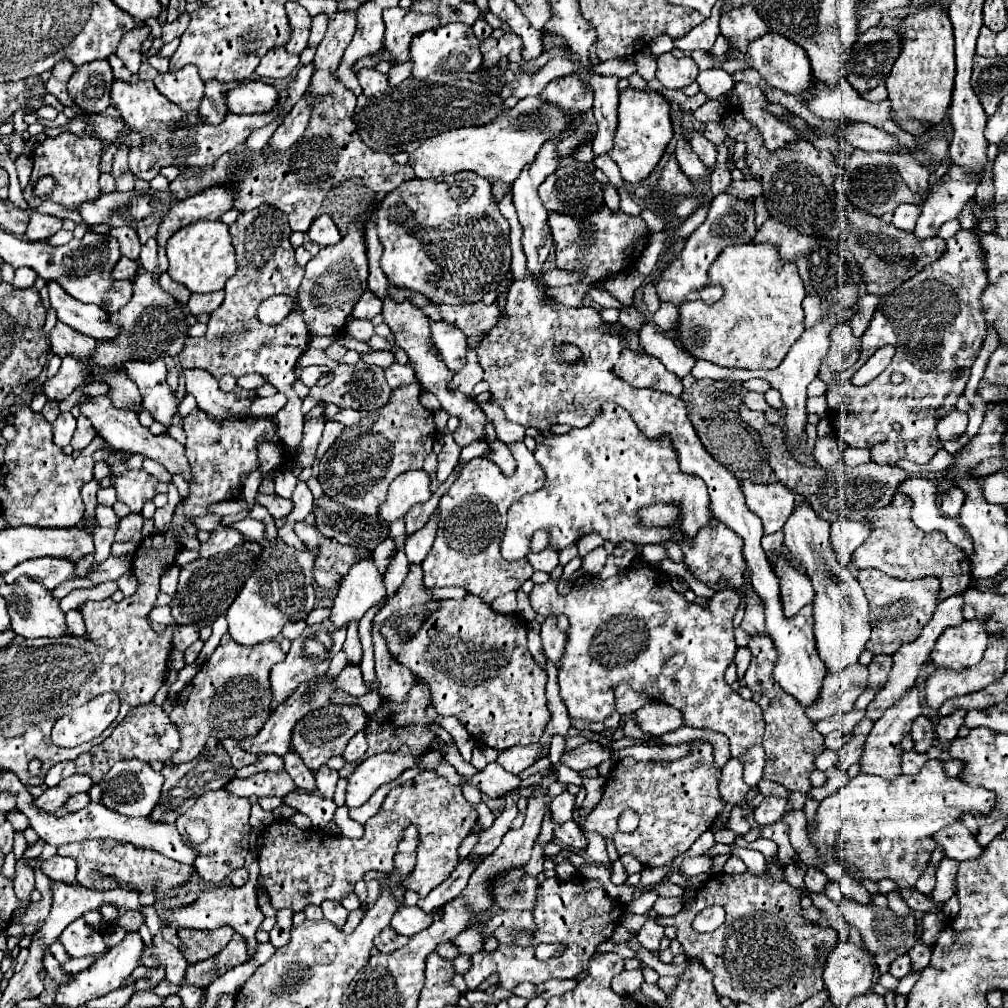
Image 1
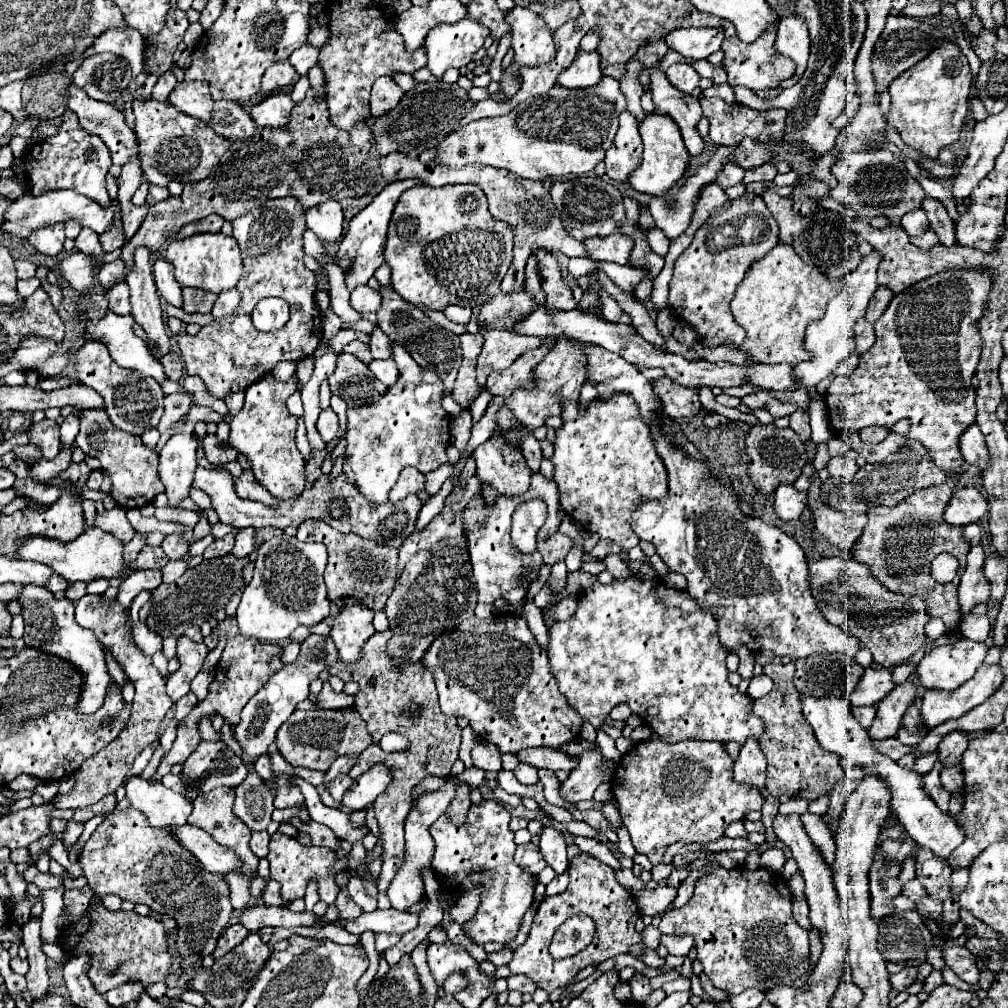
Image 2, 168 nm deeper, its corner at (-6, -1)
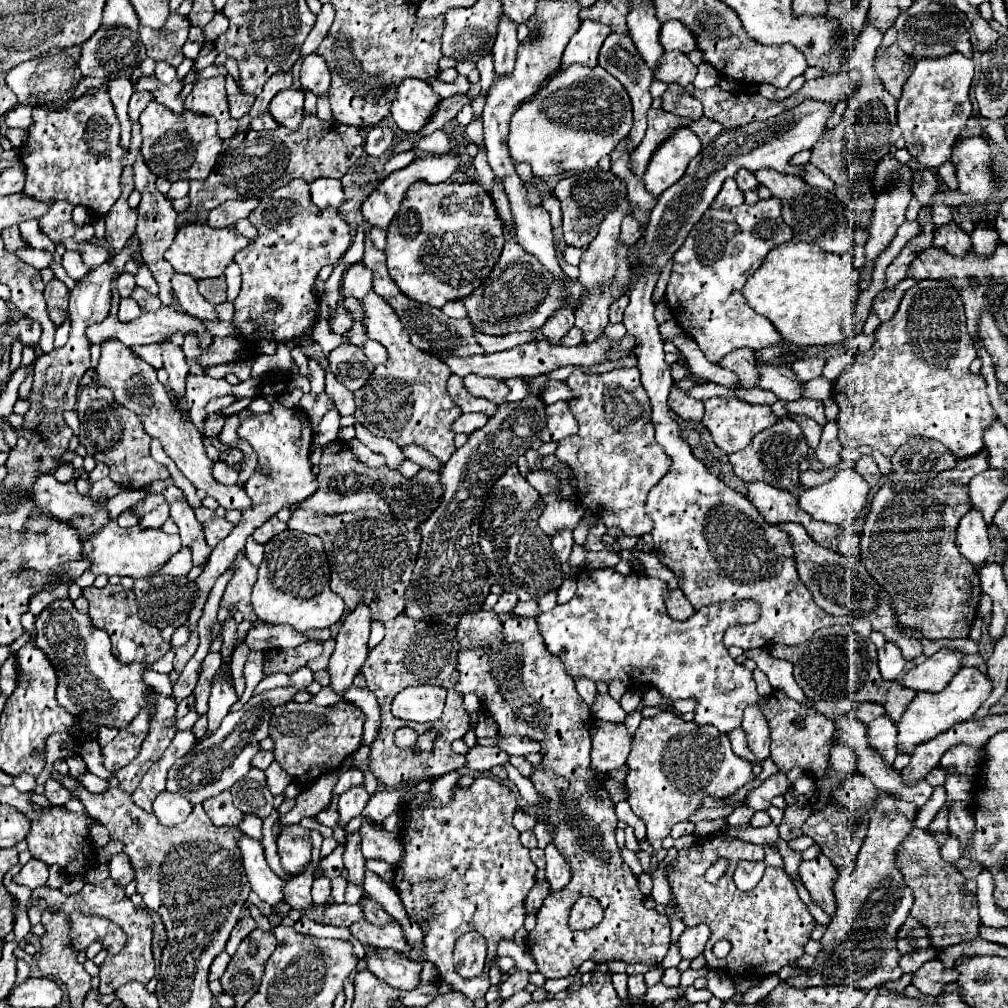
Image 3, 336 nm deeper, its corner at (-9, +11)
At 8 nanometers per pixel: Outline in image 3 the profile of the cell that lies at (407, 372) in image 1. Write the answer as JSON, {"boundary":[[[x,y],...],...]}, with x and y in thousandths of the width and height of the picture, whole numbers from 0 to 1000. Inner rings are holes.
{"boundary":[[[368,336],[362,338],[360,348],[362,348],[364,356],[366,356],[370,362],[376,362],[376,360],[382,360],[382,358],[384,358],[384,346],[382,346],[378,340],[374,340],[374,338],[368,338]]]}

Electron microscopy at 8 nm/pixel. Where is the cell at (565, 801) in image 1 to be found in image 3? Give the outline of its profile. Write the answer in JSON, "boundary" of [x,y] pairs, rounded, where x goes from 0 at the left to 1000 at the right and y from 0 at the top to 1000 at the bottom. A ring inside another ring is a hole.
{"boundary":[[[549,836],[543,838],[543,842],[541,842],[541,852],[543,852],[541,872],[543,872],[543,876],[545,876],[545,882],[547,882],[547,884],[559,882],[559,880],[564,876],[566,864],[564,864],[563,854],[561,854],[559,848],[551,842]]]}

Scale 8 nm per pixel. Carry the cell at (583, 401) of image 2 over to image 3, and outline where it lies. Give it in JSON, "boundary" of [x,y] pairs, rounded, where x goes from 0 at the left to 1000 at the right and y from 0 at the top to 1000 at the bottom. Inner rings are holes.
{"boundary":[[[617,319],[611,321],[604,320],[604,322],[602,322],[599,328],[599,331],[602,332],[605,340],[610,339],[611,337],[616,337],[620,330],[621,326]]]}

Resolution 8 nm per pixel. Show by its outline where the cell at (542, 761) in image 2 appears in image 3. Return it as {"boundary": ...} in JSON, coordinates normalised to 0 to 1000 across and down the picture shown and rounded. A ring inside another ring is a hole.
{"boundary":[[[507,729],[507,731],[495,731],[495,741],[503,745],[505,749],[525,749],[525,747],[535,747],[535,737],[517,731],[517,729]]]}

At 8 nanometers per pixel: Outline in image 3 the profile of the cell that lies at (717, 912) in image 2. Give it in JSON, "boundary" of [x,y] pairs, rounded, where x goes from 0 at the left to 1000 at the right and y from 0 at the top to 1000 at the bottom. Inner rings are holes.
{"boundary":[[[701,828],[689,834],[686,842],[678,842],[672,850],[660,858],[660,870],[668,882],[668,888],[678,904],[680,918],[699,916],[705,922],[705,930],[699,939],[701,959],[713,961],[719,965],[729,965],[735,969],[759,969],[771,965],[775,959],[785,957],[791,949],[797,947],[797,938],[803,934],[807,924],[807,908],[803,900],[793,892],[791,880],[775,860],[761,860],[757,872],[749,882],[737,886],[727,876],[727,864],[733,852],[757,854],[757,838],[747,838],[735,832],[721,828]],[[711,850],[721,850],[723,858],[719,868],[711,876],[699,874],[699,864],[711,854]],[[715,932],[721,932],[727,941],[719,951],[707,947],[707,938]]]}

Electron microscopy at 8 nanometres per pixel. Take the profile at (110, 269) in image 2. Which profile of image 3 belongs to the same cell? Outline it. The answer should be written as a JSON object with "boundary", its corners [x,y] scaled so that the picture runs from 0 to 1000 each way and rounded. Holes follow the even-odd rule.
{"boundary":[[[68,235],[68,237],[64,239],[64,245],[66,245],[68,249],[76,249],[76,251],[80,251],[80,255],[82,255],[84,263],[88,263],[90,267],[98,265],[98,263],[100,263],[100,261],[104,261],[104,259],[106,259],[106,255],[108,255],[108,249],[104,249],[104,247],[102,247],[102,245],[98,245],[96,241],[88,241],[88,239],[74,239],[72,235]]]}

